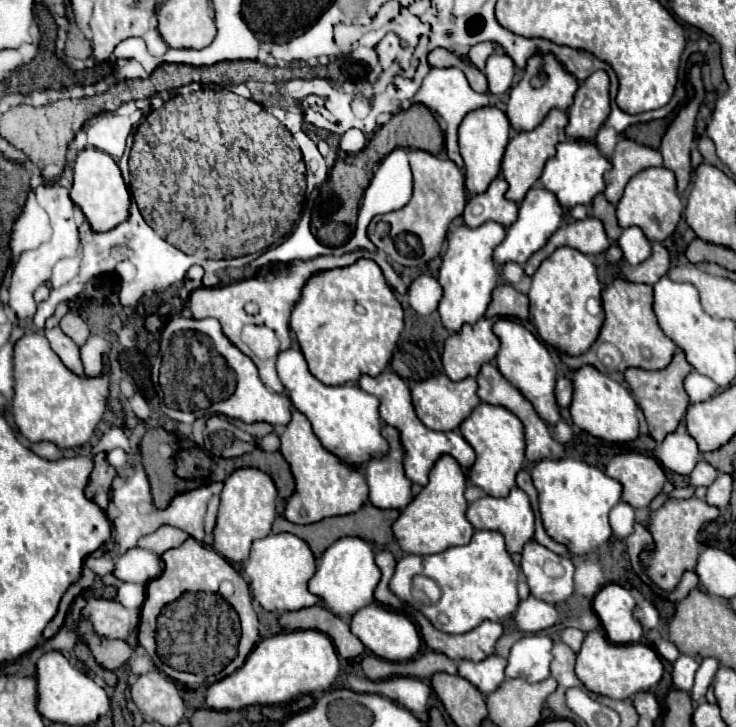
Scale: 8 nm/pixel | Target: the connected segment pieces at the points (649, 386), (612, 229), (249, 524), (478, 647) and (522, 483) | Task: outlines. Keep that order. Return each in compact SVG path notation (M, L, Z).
M676 351L670 365L660 369L660 371L646 371L646 369L626 369L624 377L626 377L626 383L632 391L632 395L636 397L636 403L640 405L640 409L644 411L644 417L646 417L646 423L648 423L648 429L650 429L650 435L656 439L656 443L660 443L668 433L676 431L680 421L682 421L682 415L686 413L690 401L688 401L688 395L684 391L684 377L692 371L690 363L686 361L684 357L684 351Z
M602 193L594 197L592 215L604 223L606 235L608 235L612 241L618 241L618 237L622 235L622 227L618 227L618 221L616 221L616 207L614 207Z
M236 469L226 481L220 495L218 521L214 527L214 549L228 561L244 561L250 553L254 539L270 535L272 523L276 519L276 499L278 489L270 475L260 469Z
M426 619L424 625L420 625L420 633L430 649L446 653L454 661L462 661L462 659L482 661L494 653L496 641L502 637L504 627L494 621L482 621L476 629L468 633L450 635L450 633L438 631Z
M520 471L520 473L518 473L516 485L518 485L524 493L528 493L532 507L538 509L538 493L536 493L536 487L532 485L532 479L530 479L530 473L528 473L528 471Z

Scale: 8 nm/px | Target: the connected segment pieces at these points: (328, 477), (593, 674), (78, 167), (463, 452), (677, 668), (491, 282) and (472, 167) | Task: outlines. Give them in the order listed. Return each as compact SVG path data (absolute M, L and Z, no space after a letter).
M292 411L292 421L282 433L282 455L290 463L290 469L296 479L296 491L286 503L284 517L292 523L316 523L334 515L356 513L368 499L368 483L358 467L344 463L338 455L330 453L320 439L314 435L310 421L300 413Z
M592 631L586 635L576 659L576 675L582 685L596 695L604 695L610 699L628 699L634 697L638 691L648 691L662 679L662 673L662 661L652 645L612 645L602 631Z
M86 147L78 153L74 163L74 187L70 191L72 201L82 209L94 231L110 231L128 217L130 193L122 179L118 163L104 151Z
M382 371L378 377L368 377L364 375L358 385L374 395L378 401L380 401L380 417L384 419L384 423L396 427L400 431L400 439L402 439L402 449L404 449L404 471L408 475L408 479L412 483L418 483L418 485L426 485L428 483L428 473L434 465L434 461L448 453L452 455L462 467L470 467L474 463L474 449L470 447L470 443L466 443L466 439L462 437L460 431L450 431L450 433L444 433L444 431L432 431L428 429L416 415L414 411L414 405L412 405L412 399L410 399L410 389L408 385L402 381L400 375L396 375L394 371Z
M680 655L676 661L674 661L674 685L682 691L690 691L692 685L694 685L694 675L698 671L698 661L688 657L688 655Z
M484 223L476 229L468 225L458 225L448 233L448 249L440 265L438 281L444 289L444 297L438 305L438 313L448 331L460 331L464 323L476 323L492 299L492 291L498 283L498 269L494 265L492 253L498 243L502 243L506 231L500 223Z
M496 105L480 107L478 111L470 111L470 115L462 119L462 127L458 127L458 137L460 137L460 155L466 167L466 189L470 193L484 193L486 187L492 183L492 179L498 177L500 173L502 155L510 139L510 121L506 113Z

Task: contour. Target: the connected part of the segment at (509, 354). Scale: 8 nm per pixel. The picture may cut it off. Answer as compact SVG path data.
M499 318L494 327L494 335L500 339L500 351L496 355L496 365L502 371L502 375L522 391L526 399L534 405L538 415L542 415L544 421L554 425L562 415L554 399L554 385L556 385L556 365L550 357L550 351L546 345L527 329L520 321L512 318Z

